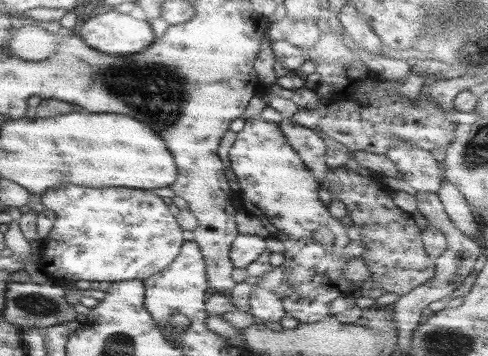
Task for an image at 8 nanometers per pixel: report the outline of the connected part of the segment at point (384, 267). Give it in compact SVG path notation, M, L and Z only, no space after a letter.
M345 167L328 168L320 183L331 198L337 198L347 208L349 218L359 226L361 242L365 244L363 262L370 276L363 282L351 283L351 296L367 296L370 288L381 288L383 294L407 294L435 273L434 261L425 254L422 247L420 229L415 225L410 213L403 212L393 205L387 189L381 184L362 177Z

